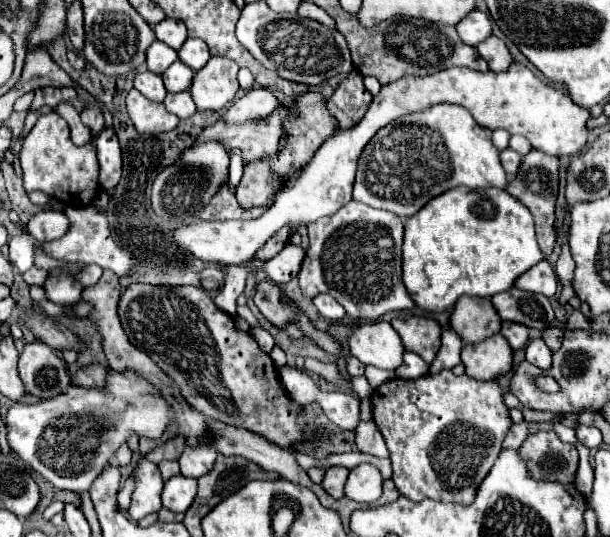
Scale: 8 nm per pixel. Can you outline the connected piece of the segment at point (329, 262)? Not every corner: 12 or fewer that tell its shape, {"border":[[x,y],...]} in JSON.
{"border":[[354,200],[308,224],[306,298],[412,310],[402,218]]}

